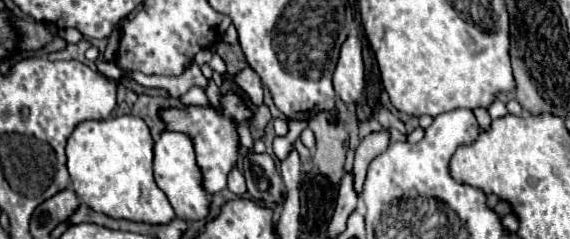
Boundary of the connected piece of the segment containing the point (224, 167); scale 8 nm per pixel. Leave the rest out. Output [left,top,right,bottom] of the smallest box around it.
[157,91,253,193]

